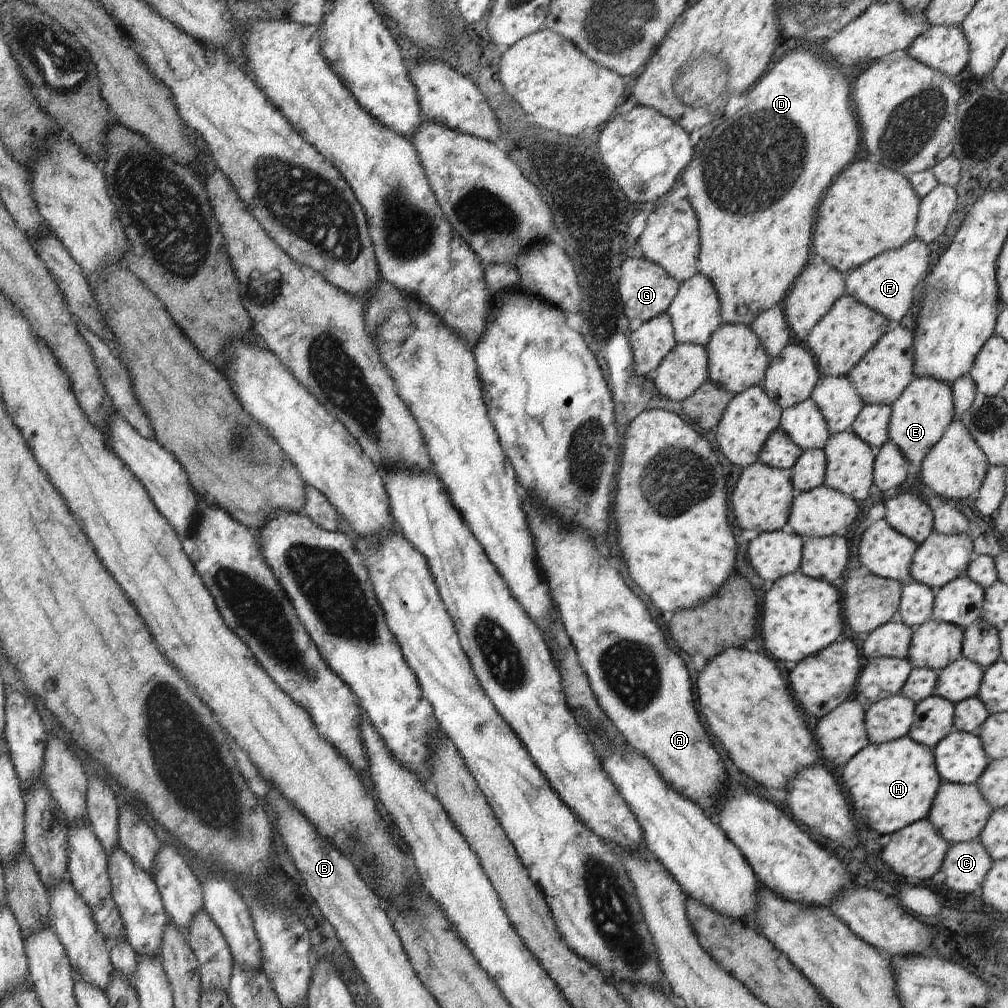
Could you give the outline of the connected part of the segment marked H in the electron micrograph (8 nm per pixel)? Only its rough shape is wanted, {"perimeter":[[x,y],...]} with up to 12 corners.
{"perimeter":[[908,735],[844,765],[853,812],[885,838],[926,819],[942,782]]}

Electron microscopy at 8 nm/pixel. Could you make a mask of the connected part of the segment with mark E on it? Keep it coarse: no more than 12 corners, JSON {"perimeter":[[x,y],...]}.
{"perimeter":[[915,376],[889,440],[921,466],[956,418],[951,385]]}

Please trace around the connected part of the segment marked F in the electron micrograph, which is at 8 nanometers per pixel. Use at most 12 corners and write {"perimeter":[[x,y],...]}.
{"perimeter":[[914,238],[843,273],[845,294],[896,325],[930,269]]}

